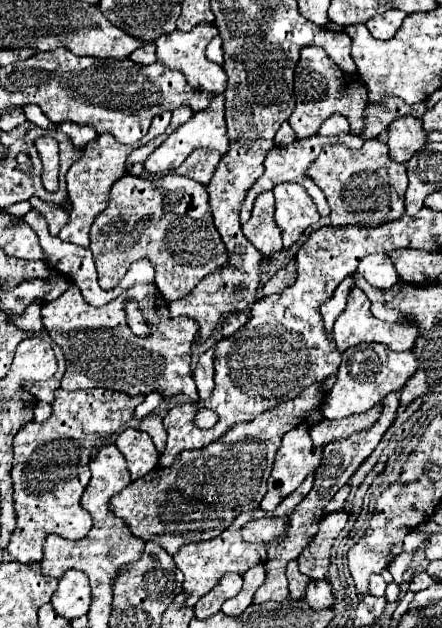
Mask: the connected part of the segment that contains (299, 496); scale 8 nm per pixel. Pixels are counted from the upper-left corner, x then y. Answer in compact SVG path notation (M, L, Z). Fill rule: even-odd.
M313 477L305 479L305 481L301 483L301 487L299 487L297 491L293 491L293 495L287 495L287 497L277 505L275 511L263 511L263 509L259 507L259 509L255 509L255 511L241 513L217 539L201 541L201 543L191 543L191 545L181 547L181 549L173 555L173 559L175 559L175 565L177 565L177 567L183 571L183 575L185 575L183 591L189 595L187 601L185 601L185 605L187 605L187 607L195 607L195 603L197 603L207 591L211 591L211 589L215 587L215 583L217 583L217 579L219 579L221 575L225 575L225 573L229 573L229 571L243 575L249 567L253 567L253 565L258 563L265 563L267 560L267 545L264 543L251 544L245 542L241 539L241 533L239 533L241 527L243 527L247 521L251 521L251 519L261 519L261 517L287 517L287 515L291 515L293 509L295 509L295 505L299 505L299 503L305 499L305 495L307 495L307 491L309 491L311 487L313 487ZM253 554L257 557L257 561L252 561Z

